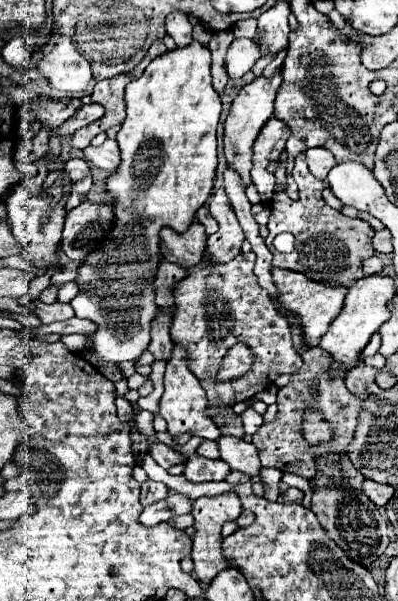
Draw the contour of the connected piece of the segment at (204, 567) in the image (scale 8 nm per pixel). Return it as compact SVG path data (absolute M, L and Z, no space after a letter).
M229 491L223 495L215 495L215 497L199 497L197 501L193 501L193 517L195 517L195 535L193 535L193 553L191 559L195 563L195 577L201 583L209 583L219 571L227 569L229 565L225 563L223 555L221 555L221 527L225 521L233 521L239 517L241 513L241 503L237 493Z

